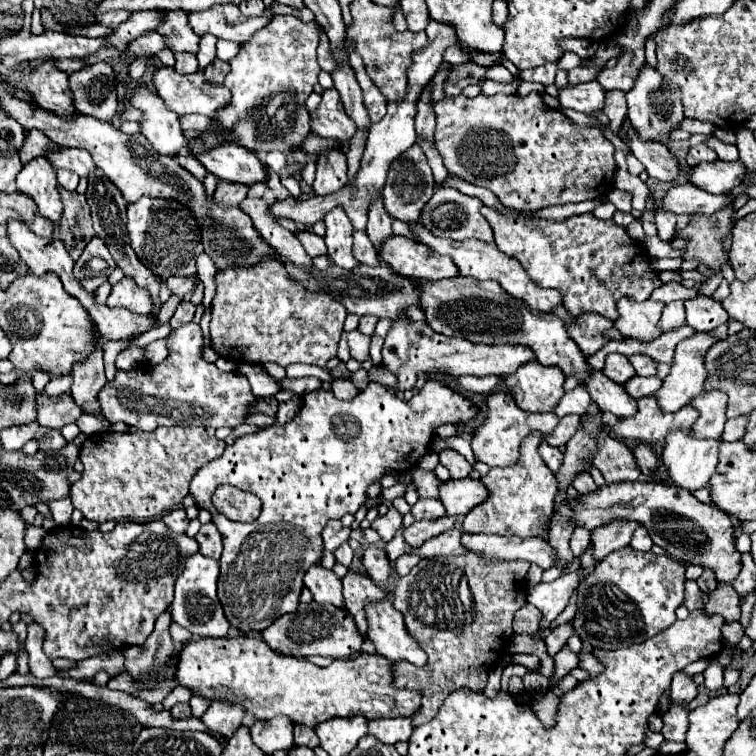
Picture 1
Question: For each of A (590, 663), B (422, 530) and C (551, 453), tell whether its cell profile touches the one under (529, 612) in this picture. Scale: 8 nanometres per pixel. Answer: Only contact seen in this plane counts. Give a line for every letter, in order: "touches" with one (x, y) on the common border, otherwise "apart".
A: apart
B: apart
C: apart

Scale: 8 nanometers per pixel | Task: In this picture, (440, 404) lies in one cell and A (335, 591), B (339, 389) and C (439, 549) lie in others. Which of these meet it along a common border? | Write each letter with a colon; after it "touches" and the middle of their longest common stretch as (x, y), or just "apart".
A: touches (307, 570)
B: touches (343, 400)
C: apart

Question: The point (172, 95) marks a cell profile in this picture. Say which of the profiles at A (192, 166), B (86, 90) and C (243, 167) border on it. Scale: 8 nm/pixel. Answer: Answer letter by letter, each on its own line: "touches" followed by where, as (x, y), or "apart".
A: apart
B: apart
C: apart

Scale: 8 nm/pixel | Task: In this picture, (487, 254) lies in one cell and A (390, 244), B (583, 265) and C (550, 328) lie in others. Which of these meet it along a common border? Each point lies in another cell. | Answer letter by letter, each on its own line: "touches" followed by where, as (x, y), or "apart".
A: touches (440, 254)
B: touches (527, 272)
C: touches (507, 291)

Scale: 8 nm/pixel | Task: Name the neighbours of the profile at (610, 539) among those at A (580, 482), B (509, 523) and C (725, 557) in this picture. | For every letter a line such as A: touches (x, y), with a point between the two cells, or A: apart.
A: apart
B: apart
C: touches (618, 519)

